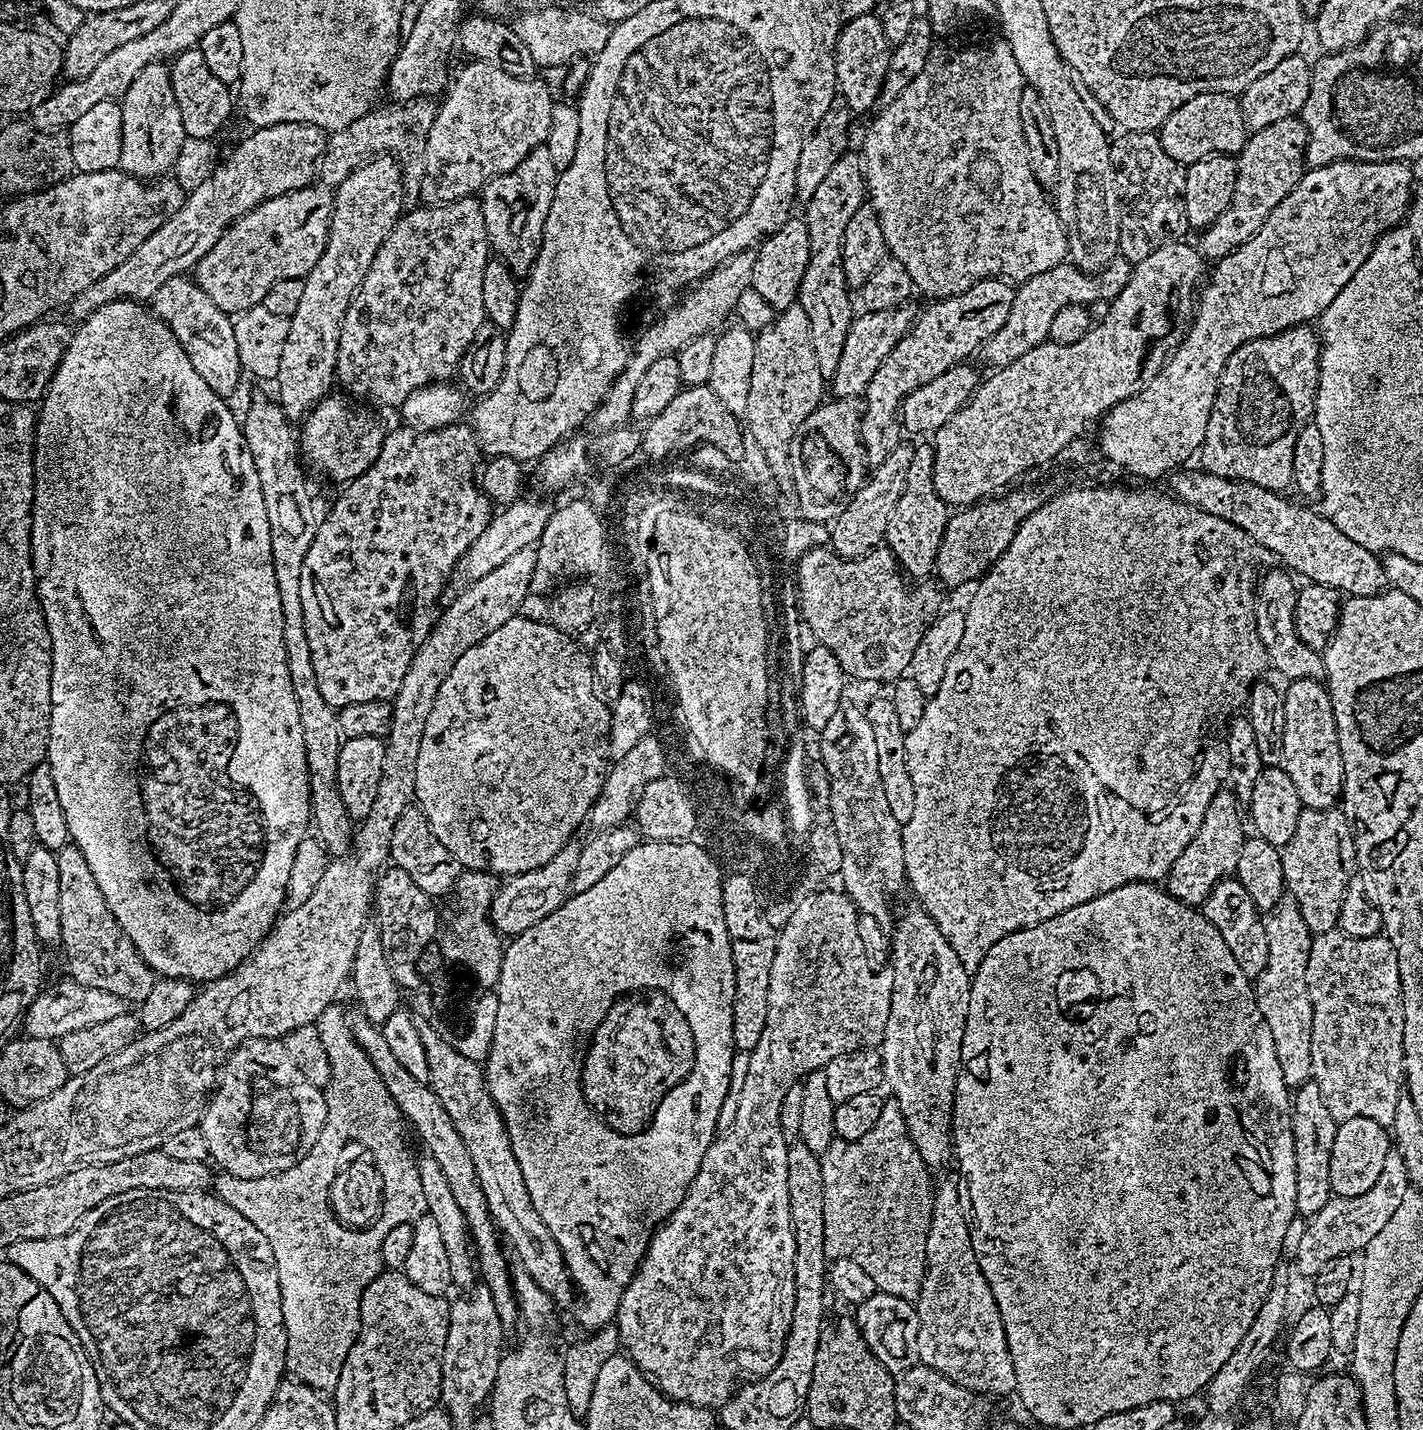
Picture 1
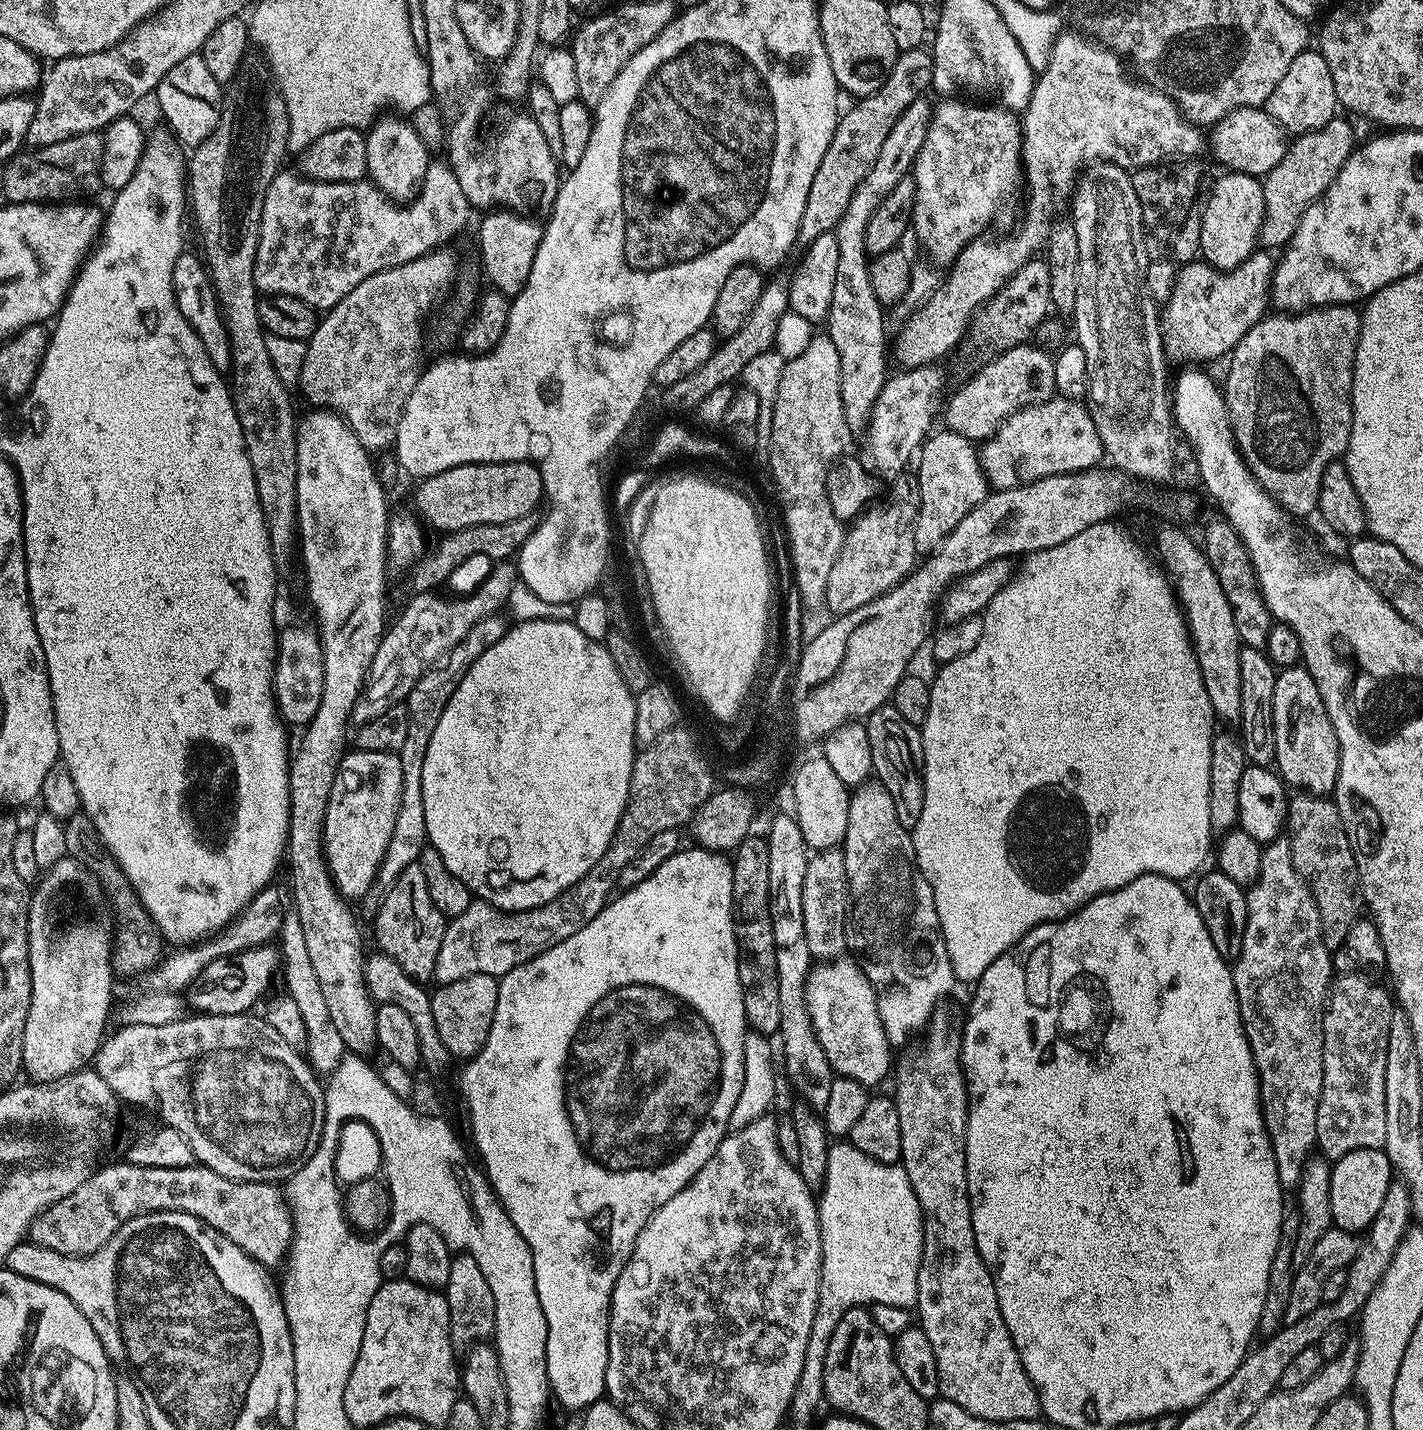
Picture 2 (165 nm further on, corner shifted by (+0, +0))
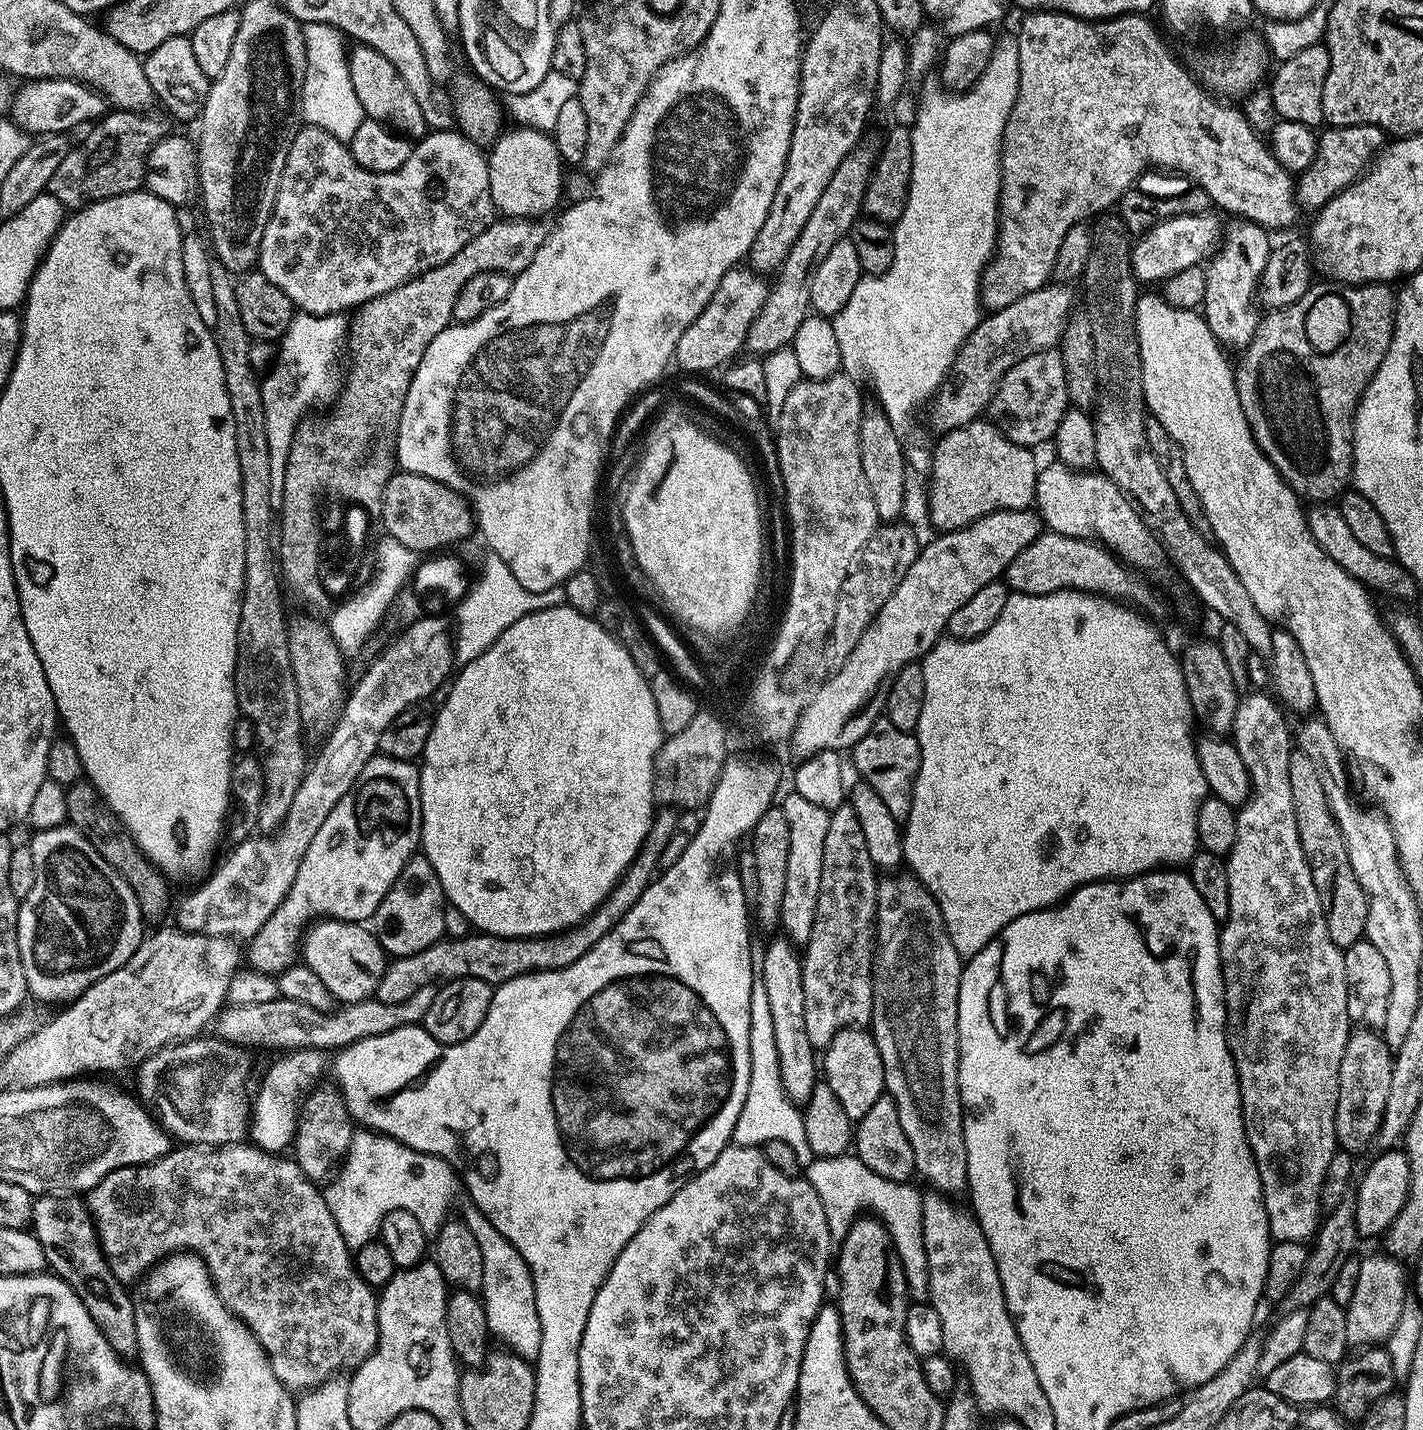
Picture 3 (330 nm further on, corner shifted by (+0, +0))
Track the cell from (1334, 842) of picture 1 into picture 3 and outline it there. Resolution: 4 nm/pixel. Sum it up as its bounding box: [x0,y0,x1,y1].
[1288,750,1368,950]

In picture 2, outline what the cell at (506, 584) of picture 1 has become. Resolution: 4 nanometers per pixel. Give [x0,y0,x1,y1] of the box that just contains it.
[398,618,506,831]

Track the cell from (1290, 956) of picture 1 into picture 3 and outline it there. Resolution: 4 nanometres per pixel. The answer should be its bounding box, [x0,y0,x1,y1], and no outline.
[1219,694,1350,1244]

